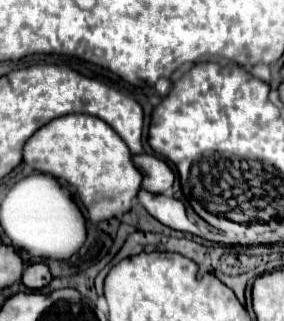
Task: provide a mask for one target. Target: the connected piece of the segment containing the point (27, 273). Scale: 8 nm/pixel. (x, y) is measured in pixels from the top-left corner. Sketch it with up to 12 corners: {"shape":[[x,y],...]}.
{"shape":[[32,264],[22,274],[30,290],[44,288],[52,276],[46,264]]}

